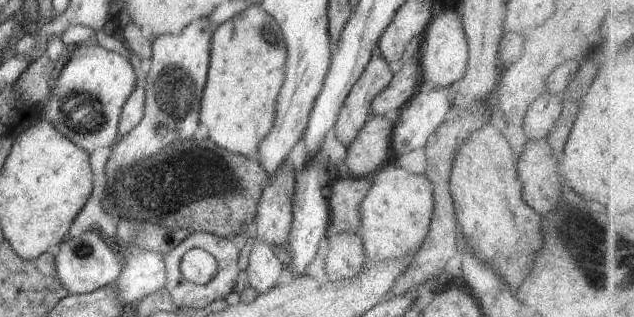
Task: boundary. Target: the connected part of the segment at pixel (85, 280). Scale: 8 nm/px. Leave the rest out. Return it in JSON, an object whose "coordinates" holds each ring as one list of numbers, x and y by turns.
{"coordinates":[[87,231,80,237,66,237,62,240,59,253,54,256,59,280,70,294,80,295,114,285,123,272,123,261,109,248,98,233]]}

